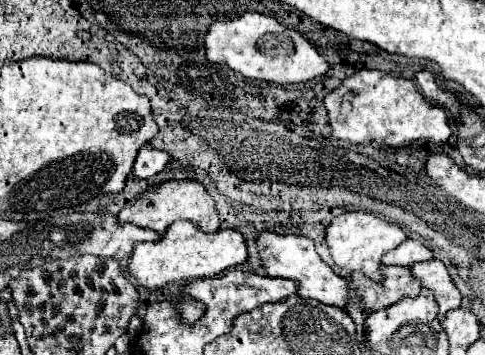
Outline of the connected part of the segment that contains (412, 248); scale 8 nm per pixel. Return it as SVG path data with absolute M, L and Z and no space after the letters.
M405 240L405 244L399 244L397 250L387 252L383 264L393 264L393 266L411 266L415 262L423 262L423 260L431 260L433 252L429 248L425 248L421 242L417 240Z

